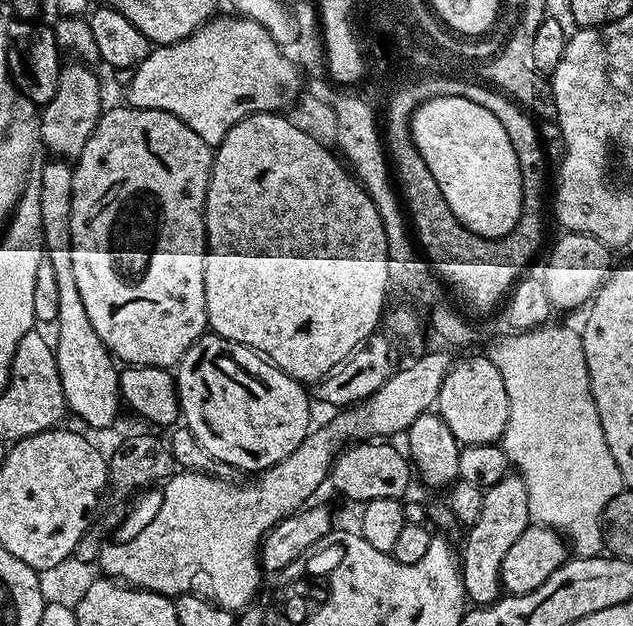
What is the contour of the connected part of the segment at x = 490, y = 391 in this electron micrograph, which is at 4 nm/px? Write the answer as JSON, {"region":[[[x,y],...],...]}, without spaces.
{"region":[[[491,356],[468,357],[465,361],[458,362],[457,365],[455,362],[449,368],[447,375],[444,376],[440,394],[437,395],[434,405],[444,422],[450,427],[450,431],[454,431],[461,446],[490,445],[499,442],[504,436],[510,403],[506,395],[506,383],[502,383],[502,375],[498,371],[498,367],[492,362]]]}

